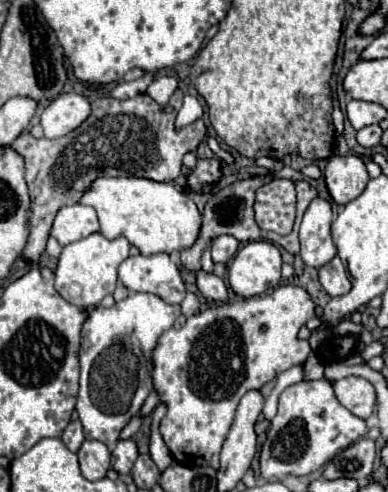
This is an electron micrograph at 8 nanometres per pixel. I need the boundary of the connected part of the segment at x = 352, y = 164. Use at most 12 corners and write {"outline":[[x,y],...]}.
{"outline":[[332,155],[324,175],[338,205],[370,181],[358,155]]}

